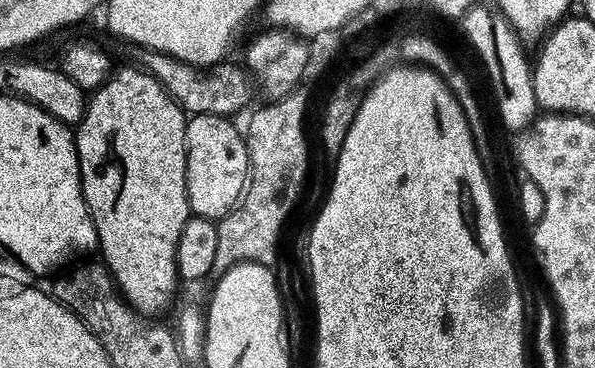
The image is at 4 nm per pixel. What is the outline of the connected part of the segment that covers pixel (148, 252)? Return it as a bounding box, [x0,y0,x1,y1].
[75,67,191,318]

